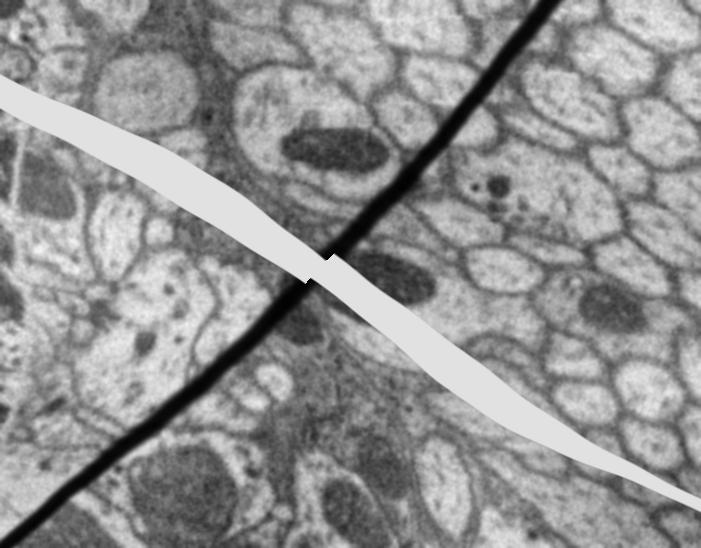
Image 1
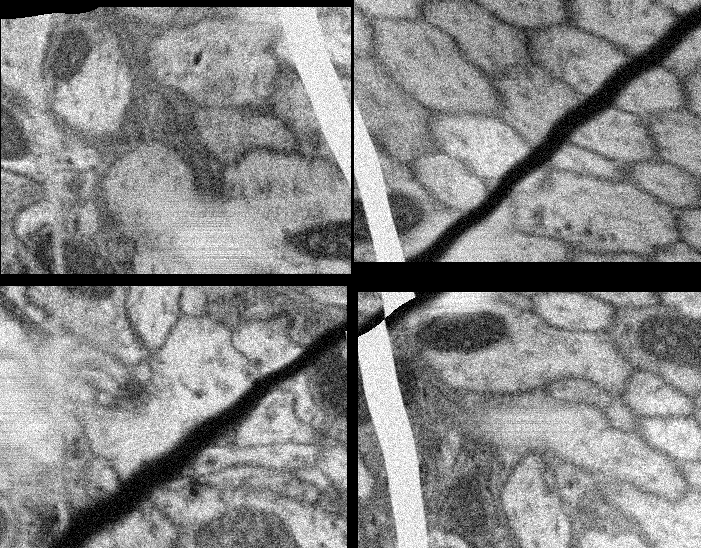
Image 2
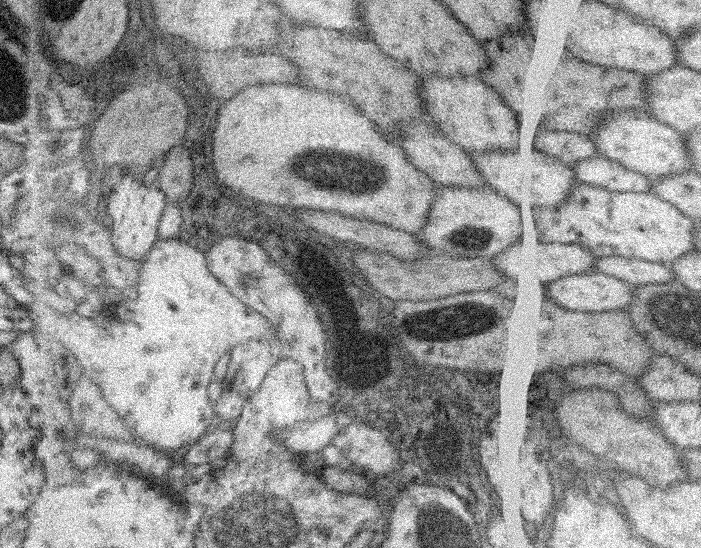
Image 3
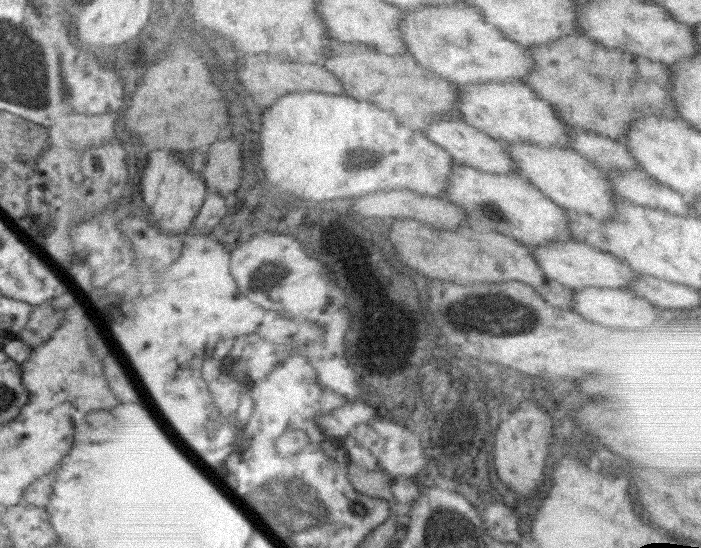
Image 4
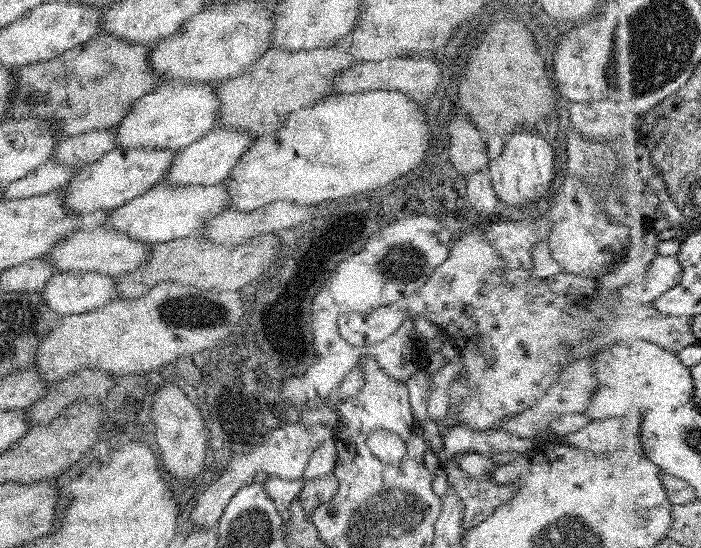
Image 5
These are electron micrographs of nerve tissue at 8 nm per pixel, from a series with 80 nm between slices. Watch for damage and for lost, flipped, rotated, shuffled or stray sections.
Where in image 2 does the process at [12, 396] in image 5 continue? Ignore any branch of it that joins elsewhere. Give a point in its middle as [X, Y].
[648, 395]

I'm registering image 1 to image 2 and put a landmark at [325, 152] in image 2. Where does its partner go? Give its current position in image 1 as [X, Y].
[342, 74]

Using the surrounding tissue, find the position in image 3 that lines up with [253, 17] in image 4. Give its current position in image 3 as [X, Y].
[226, 13]

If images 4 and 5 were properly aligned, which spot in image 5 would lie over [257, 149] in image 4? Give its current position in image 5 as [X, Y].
[439, 140]

